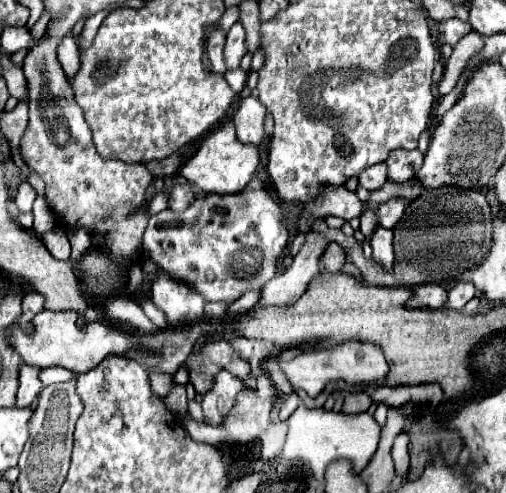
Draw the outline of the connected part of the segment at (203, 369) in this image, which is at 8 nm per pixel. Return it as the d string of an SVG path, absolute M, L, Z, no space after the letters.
M215 336L215 340L207 342L207 346L203 348L203 352L199 356L189 356L185 366L189 368L189 380L199 394L203 394L205 390L211 388L211 378L221 368L243 378L245 386L255 388L255 380L249 376L249 366L245 364L245 360L241 360L237 356L237 352L233 352L229 348L229 344L217 336Z

